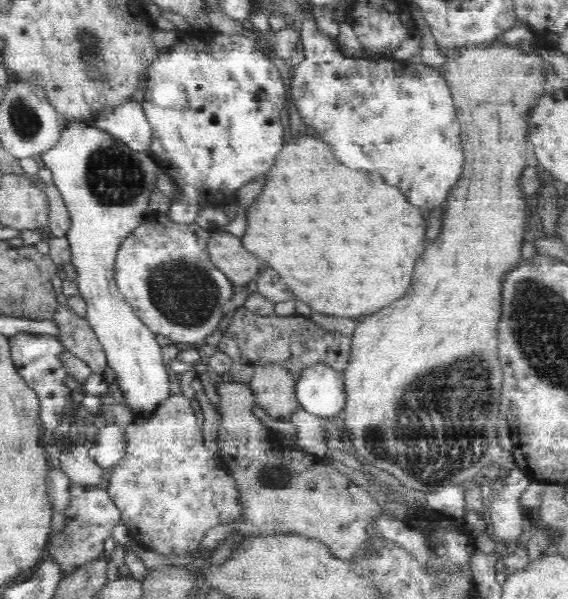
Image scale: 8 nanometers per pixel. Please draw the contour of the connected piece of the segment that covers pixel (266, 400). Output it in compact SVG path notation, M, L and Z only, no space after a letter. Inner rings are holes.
M268 360L255 365L247 382L255 396L255 405L263 408L272 418L288 421L287 417L298 407L293 391L295 381L296 376L282 363Z

